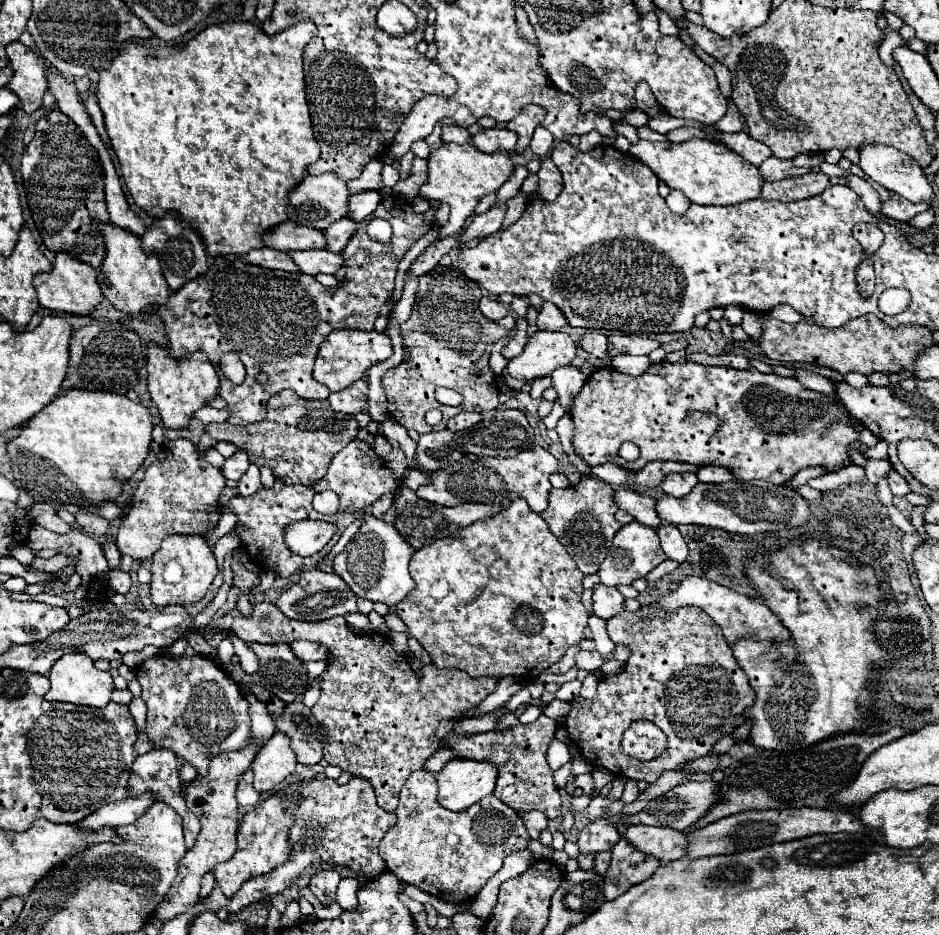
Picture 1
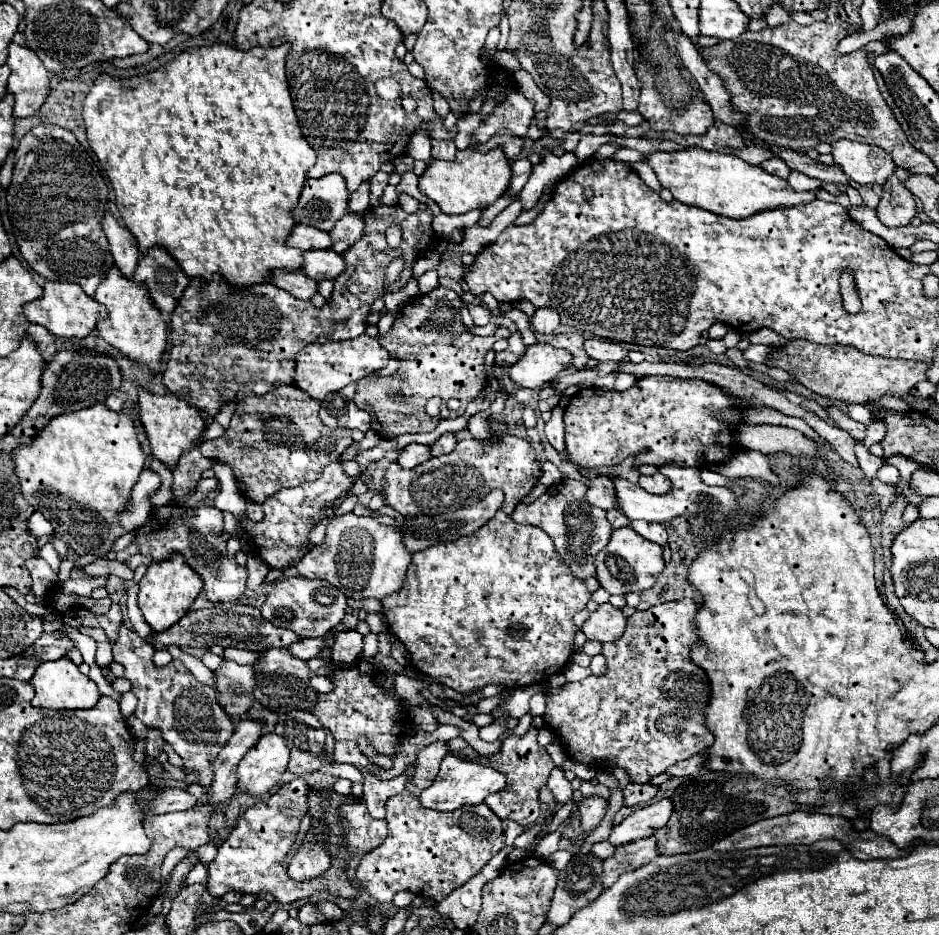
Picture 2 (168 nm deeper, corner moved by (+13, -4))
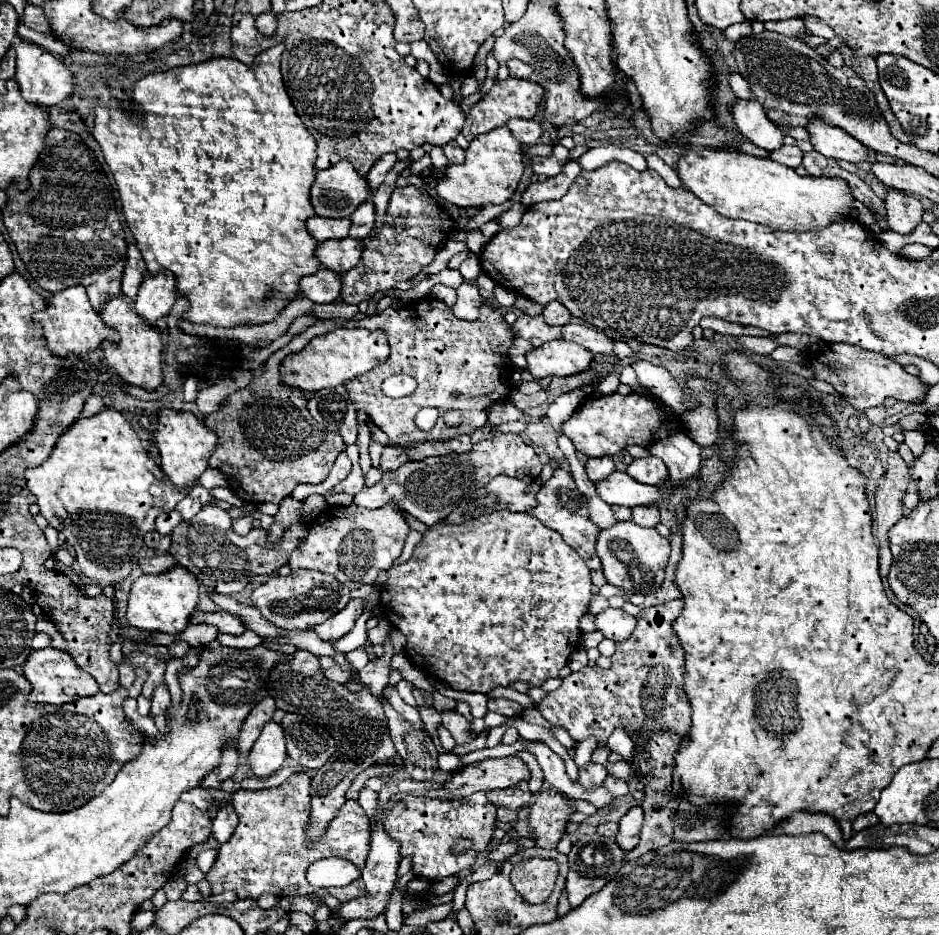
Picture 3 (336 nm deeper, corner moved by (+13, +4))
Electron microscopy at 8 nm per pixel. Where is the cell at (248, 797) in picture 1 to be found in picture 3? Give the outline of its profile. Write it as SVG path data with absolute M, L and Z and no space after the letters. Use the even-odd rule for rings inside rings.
M226 804L224 808L220 808L218 816L212 822L212 834L222 844L222 842L226 842L232 836L232 832L234 832L236 826L238 826L236 810L232 808L232 804Z

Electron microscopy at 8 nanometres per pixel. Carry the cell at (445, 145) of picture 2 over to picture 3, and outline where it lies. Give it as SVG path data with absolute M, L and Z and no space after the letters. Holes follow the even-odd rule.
M448 142L446 146L442 146L442 150L450 162L462 162L464 158L464 150L456 142Z

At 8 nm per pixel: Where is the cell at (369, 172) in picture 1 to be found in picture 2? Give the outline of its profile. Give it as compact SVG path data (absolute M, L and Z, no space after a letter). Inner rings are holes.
M378 172L378 174L374 174L374 178L368 180L370 182L370 202L372 202L374 208L380 204L380 198L384 194L384 188L388 186L388 178L390 176L386 172Z

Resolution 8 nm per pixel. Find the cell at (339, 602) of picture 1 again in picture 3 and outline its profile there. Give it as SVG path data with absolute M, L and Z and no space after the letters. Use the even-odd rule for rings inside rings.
M298 570L290 576L270 576L268 582L258 586L250 598L262 616L274 626L286 630L308 630L340 612L348 604L348 594L350 590L330 574Z

